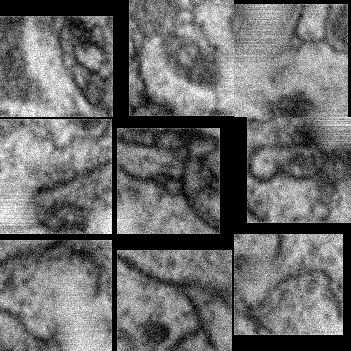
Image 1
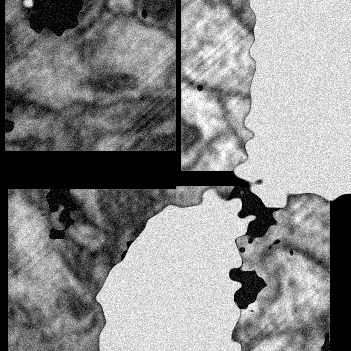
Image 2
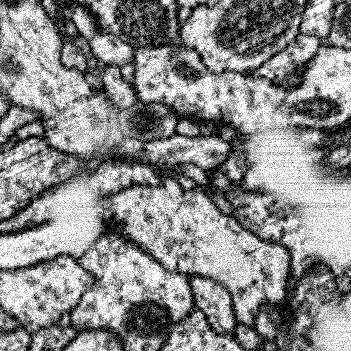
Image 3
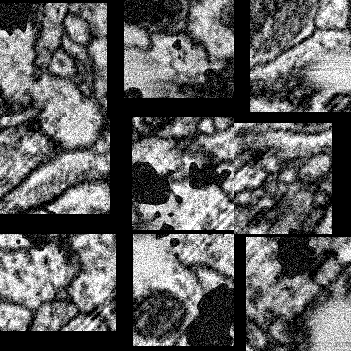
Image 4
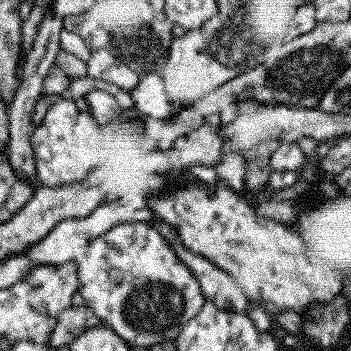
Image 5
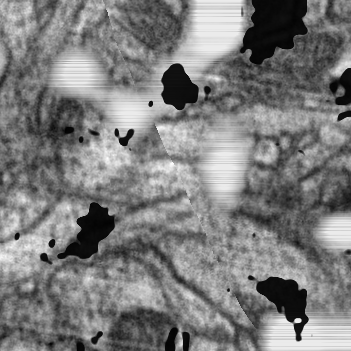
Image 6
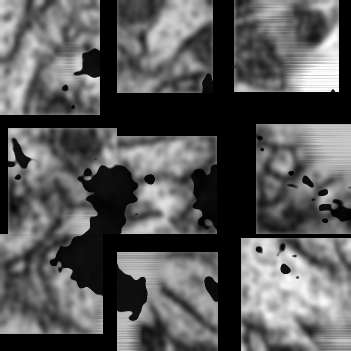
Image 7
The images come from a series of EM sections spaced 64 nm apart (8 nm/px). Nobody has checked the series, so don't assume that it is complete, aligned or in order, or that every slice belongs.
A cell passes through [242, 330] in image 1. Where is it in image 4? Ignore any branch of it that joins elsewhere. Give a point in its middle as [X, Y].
[259, 338]

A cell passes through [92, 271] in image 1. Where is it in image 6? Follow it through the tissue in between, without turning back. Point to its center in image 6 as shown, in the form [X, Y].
[39, 313]

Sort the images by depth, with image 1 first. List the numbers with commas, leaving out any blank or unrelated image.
1, 2, 3, 4, 5, 6, 7

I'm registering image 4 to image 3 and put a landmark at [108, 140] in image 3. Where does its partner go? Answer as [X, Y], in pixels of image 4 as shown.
[101, 120]

